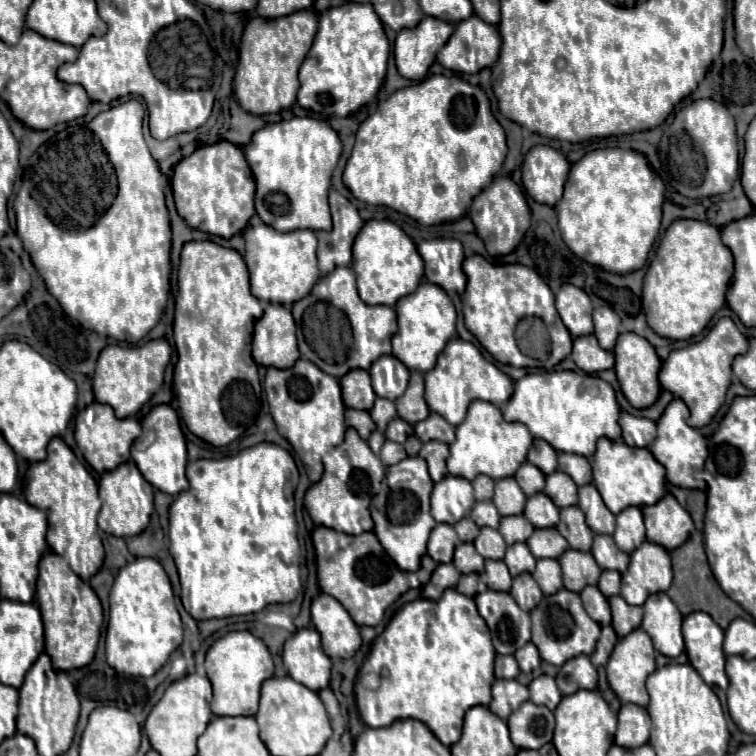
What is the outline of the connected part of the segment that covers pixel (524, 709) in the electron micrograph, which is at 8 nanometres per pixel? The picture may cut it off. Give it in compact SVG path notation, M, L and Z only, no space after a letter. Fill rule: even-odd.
M528 700L510 714L508 728L516 748L538 750L552 740L554 714L548 708L542 708Z

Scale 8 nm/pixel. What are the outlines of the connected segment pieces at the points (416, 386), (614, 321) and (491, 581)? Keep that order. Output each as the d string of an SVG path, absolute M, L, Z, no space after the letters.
M422 372L410 374L408 388L404 396L396 400L396 408L398 408L398 416L412 426L430 414L426 400L424 400L424 374Z
M600 306L594 310L594 336L600 346L606 350L614 350L616 338L620 334L618 314L610 306Z
M486 560L486 584L490 590L508 592L512 584L512 576L502 560Z

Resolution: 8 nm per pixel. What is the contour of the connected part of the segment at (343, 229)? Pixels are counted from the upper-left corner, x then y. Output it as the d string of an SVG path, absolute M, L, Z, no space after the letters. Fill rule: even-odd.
M334 188L330 190L330 212L334 228L330 232L316 232L318 268L322 274L328 274L338 266L350 266L352 242L364 224L356 206Z

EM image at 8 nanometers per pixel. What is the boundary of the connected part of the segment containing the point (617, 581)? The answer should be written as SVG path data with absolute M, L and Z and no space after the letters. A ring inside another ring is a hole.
M604 570L602 572L602 580L598 582L598 588L600 592L610 598L610 596L616 596L620 594L622 575L614 570Z

